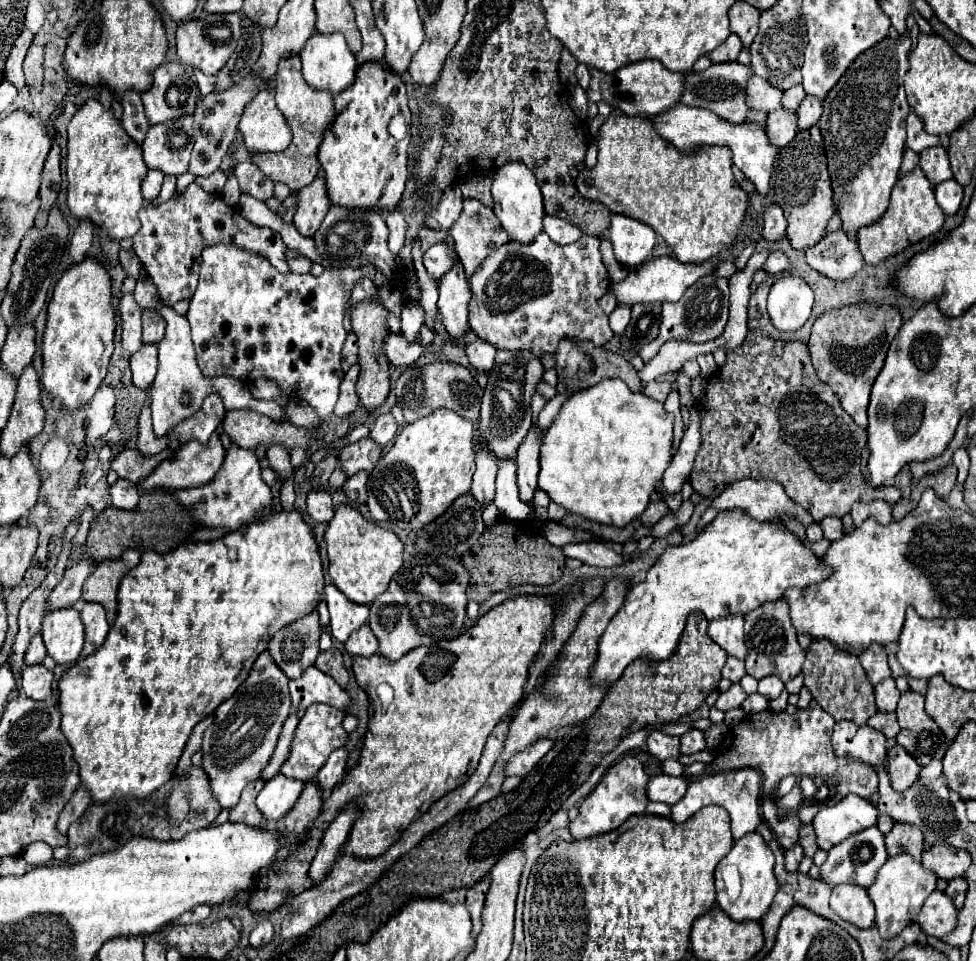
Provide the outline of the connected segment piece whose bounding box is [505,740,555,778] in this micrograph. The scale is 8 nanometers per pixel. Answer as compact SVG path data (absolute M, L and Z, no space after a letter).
M537 740L535 744L531 744L531 748L525 748L523 752L515 754L513 760L507 760L505 764L505 774L507 776L527 776L531 772L531 768L535 768L535 764L553 748L553 740Z

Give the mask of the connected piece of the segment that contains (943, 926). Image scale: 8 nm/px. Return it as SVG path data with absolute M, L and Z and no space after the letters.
M939 890L931 892L929 900L923 902L923 908L917 914L917 922L921 930L935 938L943 938L945 934L953 932L955 918L957 918L957 908Z

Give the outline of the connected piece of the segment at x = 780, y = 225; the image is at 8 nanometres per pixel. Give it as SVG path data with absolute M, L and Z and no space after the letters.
M769 206L765 210L765 224L763 224L763 238L777 242L785 238L785 216L779 206Z

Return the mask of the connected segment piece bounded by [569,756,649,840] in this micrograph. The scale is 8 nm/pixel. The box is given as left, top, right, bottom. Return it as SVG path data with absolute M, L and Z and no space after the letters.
M623 756L621 760L617 760L603 774L599 784L591 790L591 794L581 802L579 814L575 820L571 820L571 826L569 826L571 836L575 840L579 840L579 838L591 838L597 834L605 834L605 832L619 828L629 816L643 814L645 806L649 804L649 798L645 794L647 780L649 780L649 776L645 774L641 762L635 756Z

